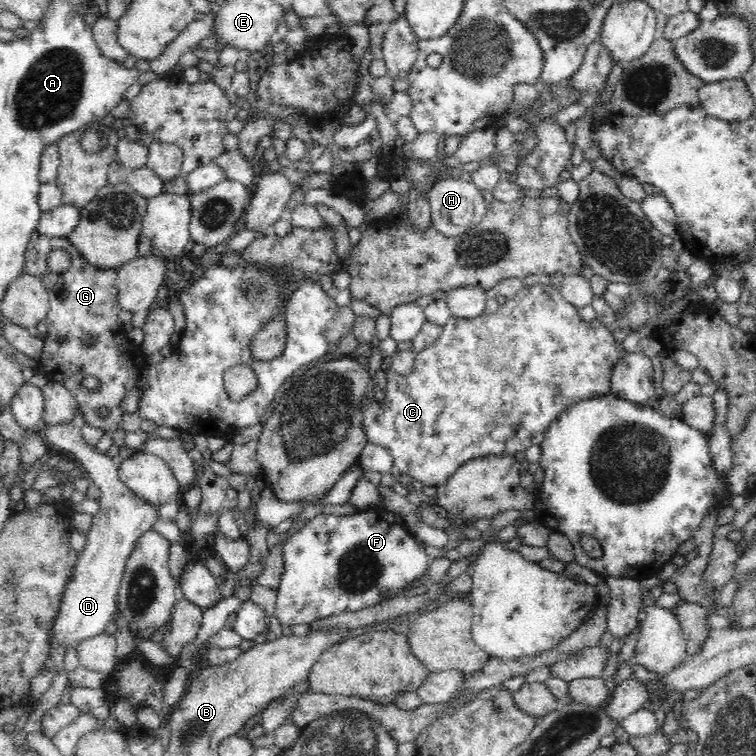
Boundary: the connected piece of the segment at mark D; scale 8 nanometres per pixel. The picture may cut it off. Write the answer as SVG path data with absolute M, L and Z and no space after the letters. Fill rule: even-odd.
M74 422L64 424L42 423L46 440L54 452L63 452L78 460L100 490L100 510L93 516L92 528L86 534L83 551L78 554L76 566L64 586L63 600L58 608L54 626L50 630L51 646L78 646L86 638L104 633L106 625L117 613L118 594L125 564L134 550L138 539L149 531L158 520L158 507L148 501L138 499L130 487L120 480L119 468L107 455L98 454L90 445L86 445L80 425Z

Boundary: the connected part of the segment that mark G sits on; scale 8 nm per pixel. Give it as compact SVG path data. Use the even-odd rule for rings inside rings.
M37 229L30 234L30 242L26 248L26 264L24 264L24 272L39 278L44 286L48 299L50 299L50 313L46 318L45 324L48 327L48 336L44 338L44 348L42 350L42 358L39 364L44 370L44 376L47 380L61 383L77 401L78 411L82 412L84 422L90 426L95 426L106 431L115 431L120 427L122 422L122 408L120 404L128 391L135 388L136 382L141 378L142 373L146 369L146 357L141 355L137 348L128 338L128 333L124 330L124 324L120 322L118 315L121 307L118 303L118 287L115 285L117 281L117 271L115 269L100 270L95 266L87 264L82 254L78 252L70 244L67 237L50 237L40 234ZM52 250L65 250L71 256L71 265L62 276L52 273L48 269L48 254ZM97 337L96 345L84 345L86 338ZM87 377L98 377L102 386L99 392L90 393L86 388L82 387L82 381ZM99 408L108 408L109 415L102 417L96 411Z

